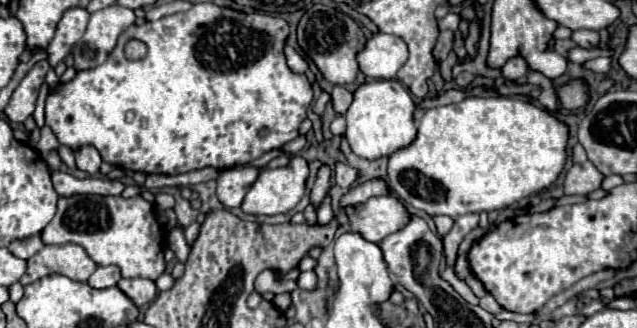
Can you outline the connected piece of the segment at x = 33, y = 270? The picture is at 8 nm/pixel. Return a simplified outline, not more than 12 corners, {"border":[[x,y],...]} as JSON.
{"border":[[44,245],[20,283],[52,273],[88,281],[98,265],[80,245]]}

